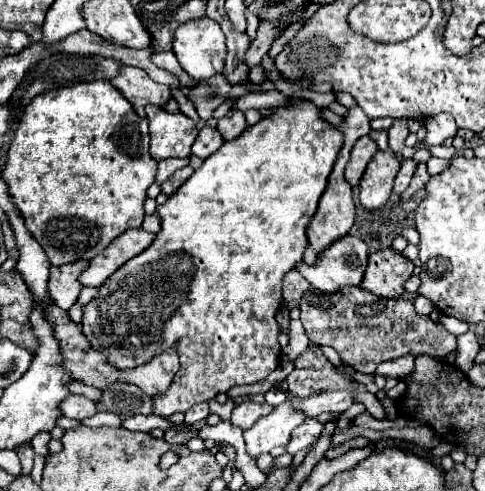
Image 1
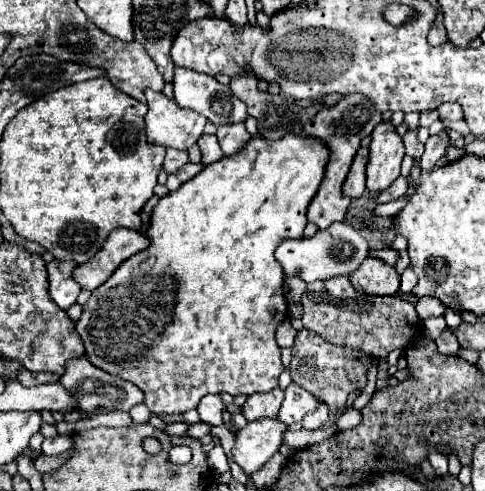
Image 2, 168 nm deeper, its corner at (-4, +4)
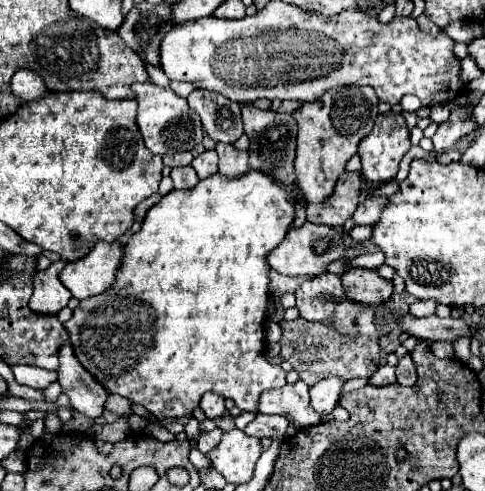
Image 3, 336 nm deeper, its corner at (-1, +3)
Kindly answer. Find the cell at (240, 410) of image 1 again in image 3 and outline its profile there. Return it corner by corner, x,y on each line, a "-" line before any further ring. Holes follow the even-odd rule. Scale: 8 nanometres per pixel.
297,381
281,389
269,389
261,395
259,413
285,415
291,427
311,427
321,421
321,415
309,405
309,385

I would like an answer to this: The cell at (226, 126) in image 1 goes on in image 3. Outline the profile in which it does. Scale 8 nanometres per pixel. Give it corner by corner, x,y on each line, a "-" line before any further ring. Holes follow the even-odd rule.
217,143
215,151
219,155
221,175
237,179
237,177
243,177
249,171
249,167
247,167
249,153
247,151
237,151
233,145
221,145
221,143

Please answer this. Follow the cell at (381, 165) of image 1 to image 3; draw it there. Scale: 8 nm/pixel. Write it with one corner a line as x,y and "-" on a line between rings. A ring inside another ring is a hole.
393,111
379,115
373,131
361,141
357,151
363,177
375,185
391,181
409,147
411,141
405,117

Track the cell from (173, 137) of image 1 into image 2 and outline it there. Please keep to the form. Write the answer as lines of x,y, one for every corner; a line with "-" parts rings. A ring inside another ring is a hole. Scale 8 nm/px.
146,92
146,100
146,136
152,144
176,150
188,150
196,144
208,122
206,116
180,108
164,94

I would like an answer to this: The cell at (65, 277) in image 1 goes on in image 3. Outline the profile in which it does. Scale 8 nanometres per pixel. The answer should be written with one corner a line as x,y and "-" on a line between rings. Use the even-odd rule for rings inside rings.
57,261
57,263
51,263
49,269
35,275
35,285
33,285
35,289
33,289
33,297
29,301
29,307
35,313
55,315
57,311
67,307
71,293
59,281
59,273
63,267
65,267
65,261

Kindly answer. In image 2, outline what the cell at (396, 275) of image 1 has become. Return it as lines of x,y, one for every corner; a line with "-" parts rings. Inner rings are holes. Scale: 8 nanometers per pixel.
368,258
364,264
350,276
354,288
364,294
384,294
392,296
400,292
400,274
394,266
388,266
380,258

